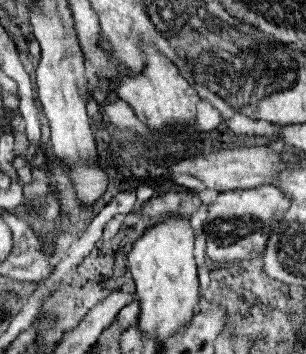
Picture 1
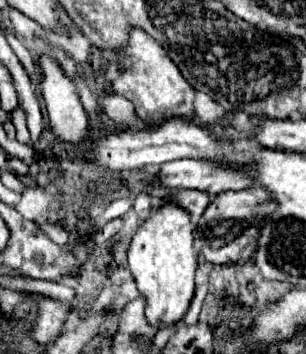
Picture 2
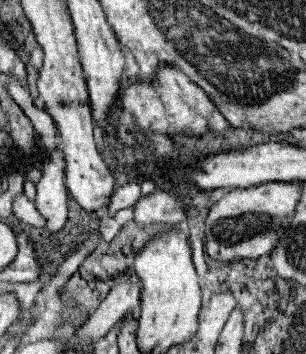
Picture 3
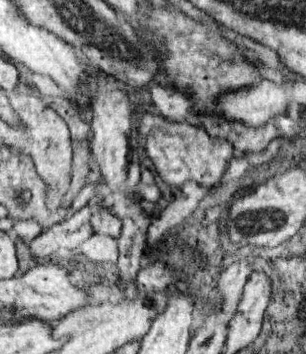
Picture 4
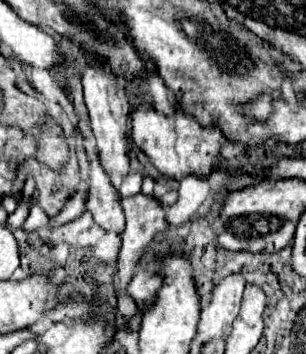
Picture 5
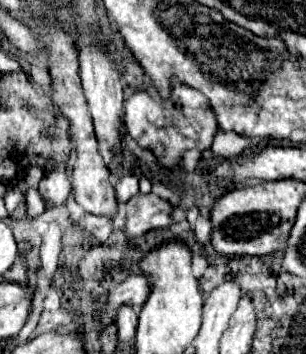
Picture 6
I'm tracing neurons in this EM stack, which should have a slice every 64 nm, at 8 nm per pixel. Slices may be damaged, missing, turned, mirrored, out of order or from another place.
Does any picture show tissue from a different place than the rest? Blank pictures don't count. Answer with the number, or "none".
none

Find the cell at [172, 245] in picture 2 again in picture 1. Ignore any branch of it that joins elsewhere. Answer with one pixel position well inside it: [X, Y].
[162, 262]

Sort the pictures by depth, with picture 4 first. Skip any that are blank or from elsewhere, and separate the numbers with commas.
4, 5, 6, 3, 1, 2

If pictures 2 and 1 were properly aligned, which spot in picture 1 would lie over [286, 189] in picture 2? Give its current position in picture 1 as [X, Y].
[285, 190]

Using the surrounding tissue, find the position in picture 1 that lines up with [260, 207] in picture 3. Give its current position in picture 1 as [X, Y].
[258, 208]

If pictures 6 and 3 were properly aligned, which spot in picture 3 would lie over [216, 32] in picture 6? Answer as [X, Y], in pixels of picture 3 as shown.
[214, 34]

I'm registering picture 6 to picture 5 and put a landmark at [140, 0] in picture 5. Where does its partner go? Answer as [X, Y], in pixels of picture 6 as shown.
[138, 2]

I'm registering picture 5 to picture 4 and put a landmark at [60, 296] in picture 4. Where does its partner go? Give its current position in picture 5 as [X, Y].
[59, 298]

